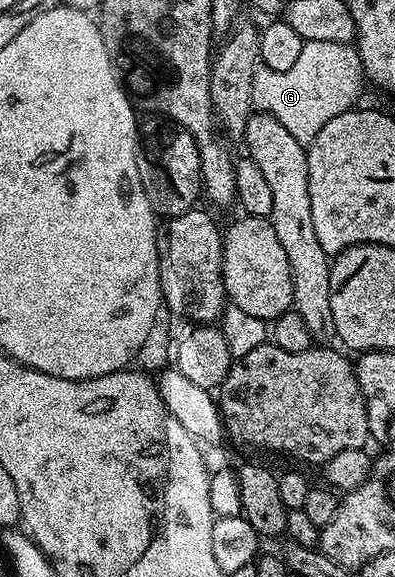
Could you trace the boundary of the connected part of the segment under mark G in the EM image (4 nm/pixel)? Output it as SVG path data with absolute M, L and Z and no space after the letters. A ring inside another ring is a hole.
M314 40L305 42L298 56L298 64L294 64L294 68L286 68L286 72L274 72L261 65L257 69L252 85L252 105L257 111L274 116L274 120L286 124L286 132L290 132L294 140L307 144L314 136L318 136L323 126L334 120L334 116L357 105L356 97L359 96L363 86L366 86L366 79L360 63L360 54L355 45L330 40Z

